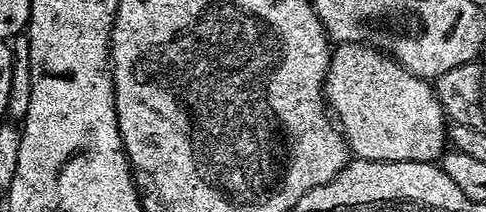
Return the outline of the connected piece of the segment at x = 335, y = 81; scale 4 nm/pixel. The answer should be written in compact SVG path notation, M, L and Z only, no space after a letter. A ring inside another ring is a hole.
M335 44L327 76L323 79L323 98L333 113L347 147L358 159L384 162L421 162L429 164L442 157L449 144L449 121L428 81L413 75L390 54L365 44Z

